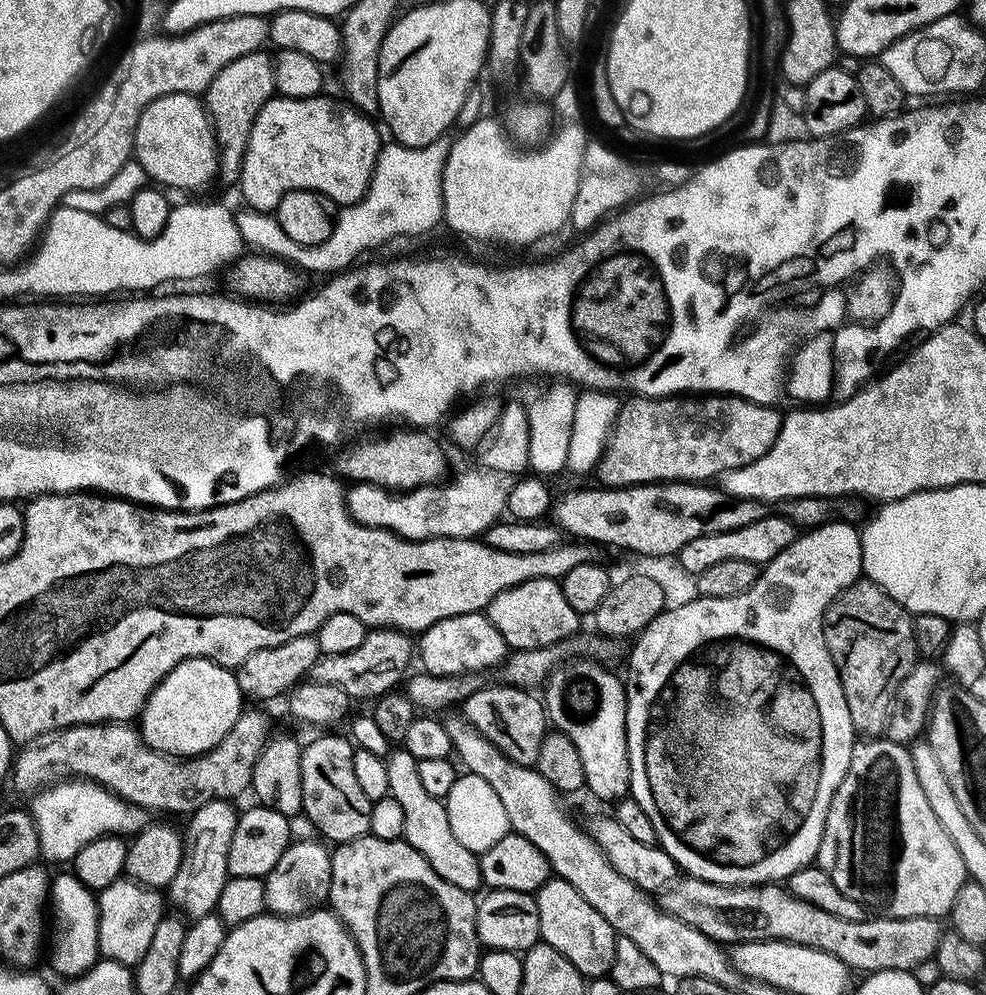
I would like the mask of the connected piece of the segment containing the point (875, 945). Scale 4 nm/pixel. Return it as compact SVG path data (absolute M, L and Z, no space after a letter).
M688 876L677 879L671 886L665 888L658 903L665 912L694 926L694 930L706 934L721 946L743 944L745 940L789 940L795 944L817 948L826 954L834 954L834 958L838 958L850 970L856 971L857 968L860 974L881 972L882 970L911 972L918 966L918 962L935 957L936 947L942 935L941 921L931 916L894 918L893 916L877 915L872 918L876 920L838 918L838 914L830 914L827 910L822 910L818 906L798 898L794 893L789 892L787 887L776 882L771 884L715 884Z

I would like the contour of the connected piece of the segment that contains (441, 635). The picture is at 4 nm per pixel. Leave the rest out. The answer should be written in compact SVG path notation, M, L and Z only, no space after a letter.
M471 612L470 614L458 614L454 618L442 618L434 622L424 632L419 633L420 640L420 665L419 667L431 676L462 676L465 674L483 673L483 668L492 668L503 665L510 655L508 643L498 634L494 622L488 620L484 612Z

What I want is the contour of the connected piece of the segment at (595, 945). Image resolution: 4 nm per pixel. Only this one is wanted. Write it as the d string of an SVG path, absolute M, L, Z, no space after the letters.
M553 878L543 884L535 892L536 905L538 906L538 922L540 923L540 939L543 943L558 950L558 954L565 956L575 966L580 975L585 978L608 976L612 970L614 960L614 946L618 933L570 886L570 882Z

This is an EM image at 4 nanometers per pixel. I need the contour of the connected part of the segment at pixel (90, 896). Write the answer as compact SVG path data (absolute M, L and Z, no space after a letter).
M66 872L51 879L50 906L51 913L54 914L54 924L52 926L51 923L50 926L50 964L56 973L64 976L63 978L81 976L100 958L97 897L75 873Z

